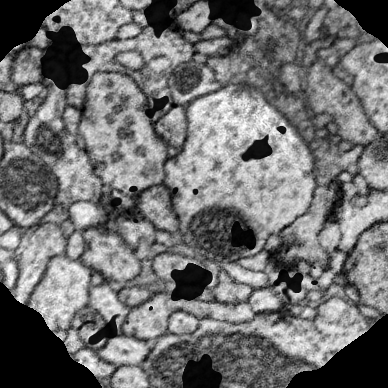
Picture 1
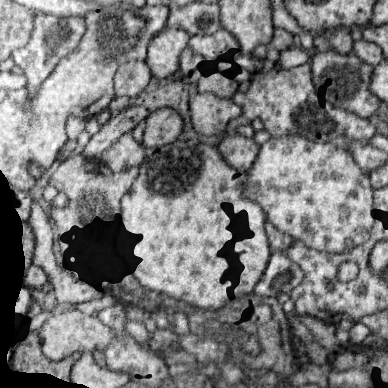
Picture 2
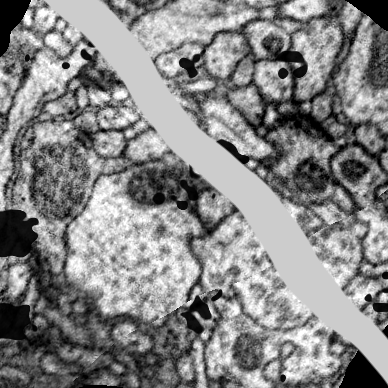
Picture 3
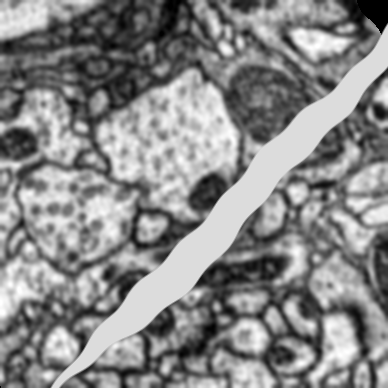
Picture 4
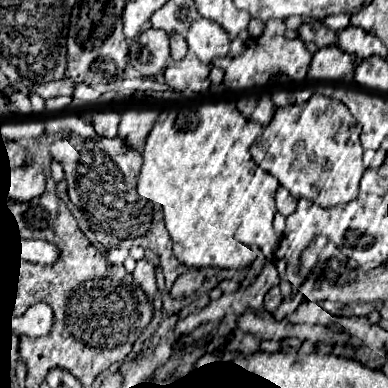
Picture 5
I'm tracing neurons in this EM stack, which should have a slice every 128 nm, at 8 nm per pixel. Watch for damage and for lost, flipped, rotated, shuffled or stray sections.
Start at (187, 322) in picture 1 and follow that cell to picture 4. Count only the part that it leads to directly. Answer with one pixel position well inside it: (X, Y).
(338, 280)

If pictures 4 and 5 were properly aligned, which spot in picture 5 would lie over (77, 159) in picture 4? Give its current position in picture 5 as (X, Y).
(295, 204)

